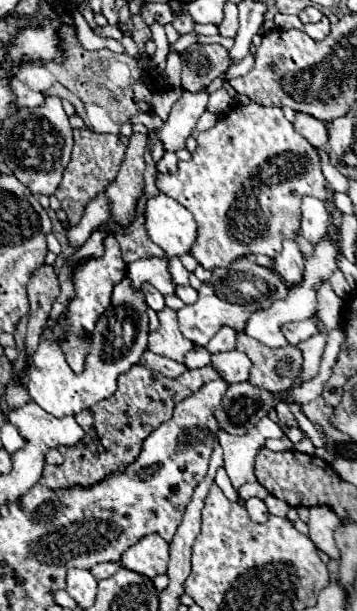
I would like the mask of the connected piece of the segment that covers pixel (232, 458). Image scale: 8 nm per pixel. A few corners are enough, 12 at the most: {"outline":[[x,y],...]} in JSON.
{"outline":[[295,415],[268,417],[244,436],[219,429],[225,469],[233,487],[255,483],[255,457],[267,439],[299,427]]}

